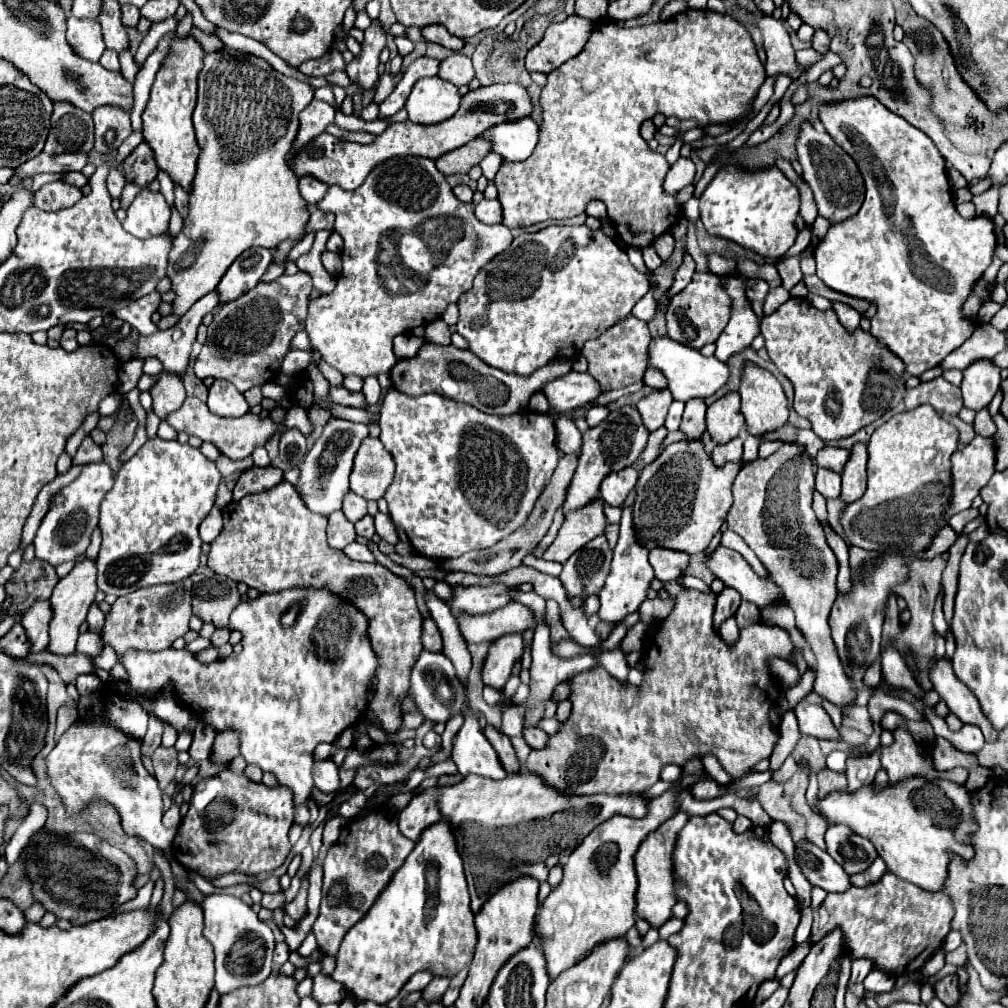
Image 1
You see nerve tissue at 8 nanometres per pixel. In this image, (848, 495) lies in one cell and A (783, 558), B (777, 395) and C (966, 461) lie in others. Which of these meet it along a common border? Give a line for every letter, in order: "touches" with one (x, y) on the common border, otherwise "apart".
A: apart
B: apart
C: apart

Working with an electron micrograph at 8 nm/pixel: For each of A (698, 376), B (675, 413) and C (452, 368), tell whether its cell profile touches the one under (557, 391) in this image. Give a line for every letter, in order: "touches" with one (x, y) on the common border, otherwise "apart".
A: apart
B: apart
C: touches (555, 379)

